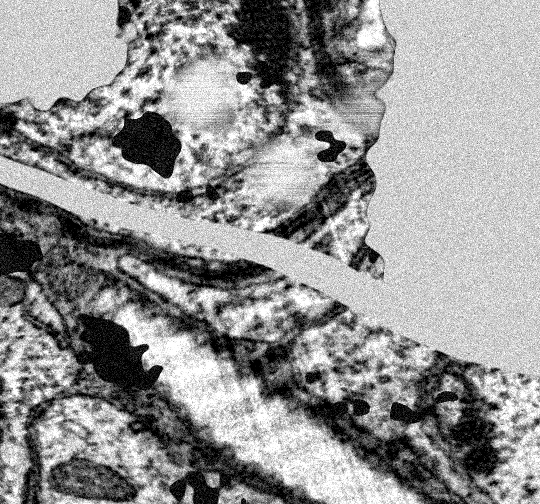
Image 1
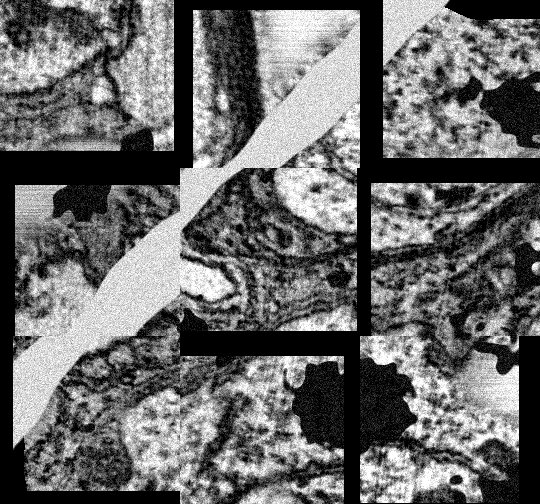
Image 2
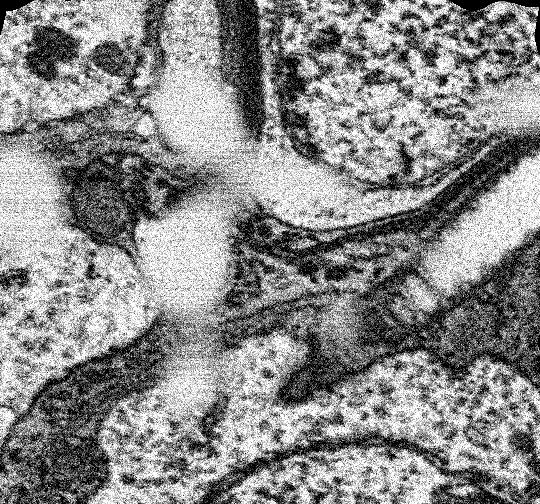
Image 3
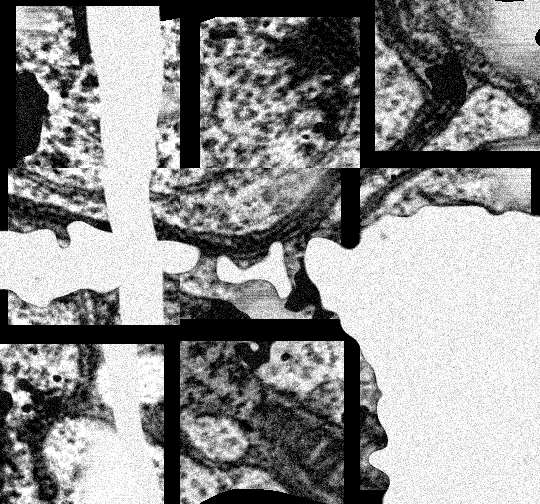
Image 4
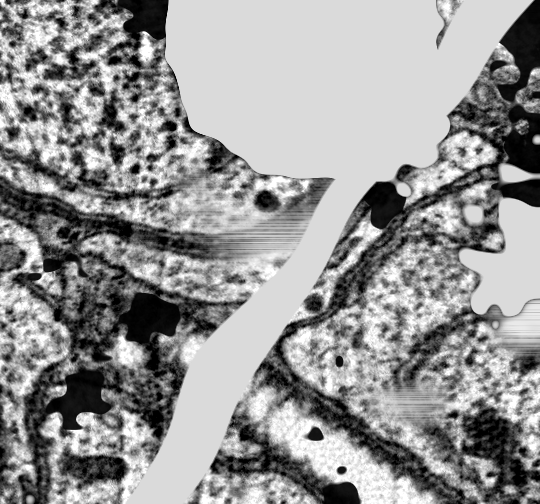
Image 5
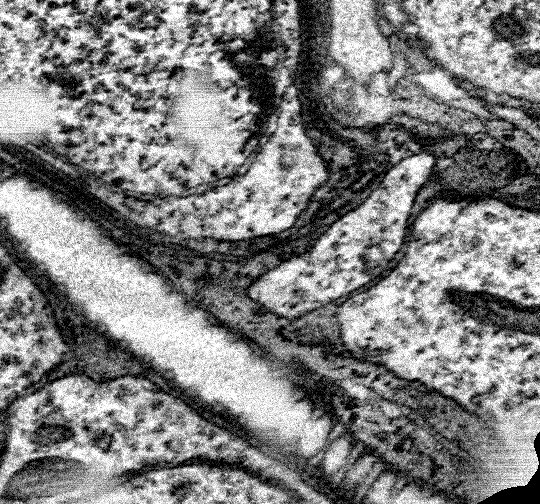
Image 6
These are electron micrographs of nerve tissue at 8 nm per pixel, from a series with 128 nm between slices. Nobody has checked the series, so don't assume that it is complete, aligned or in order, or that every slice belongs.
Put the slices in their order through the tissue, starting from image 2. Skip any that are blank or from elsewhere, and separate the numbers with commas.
2, 3, 6, 1, 5, 4

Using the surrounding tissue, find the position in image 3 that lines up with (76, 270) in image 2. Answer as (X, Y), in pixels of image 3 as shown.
(78, 270)

